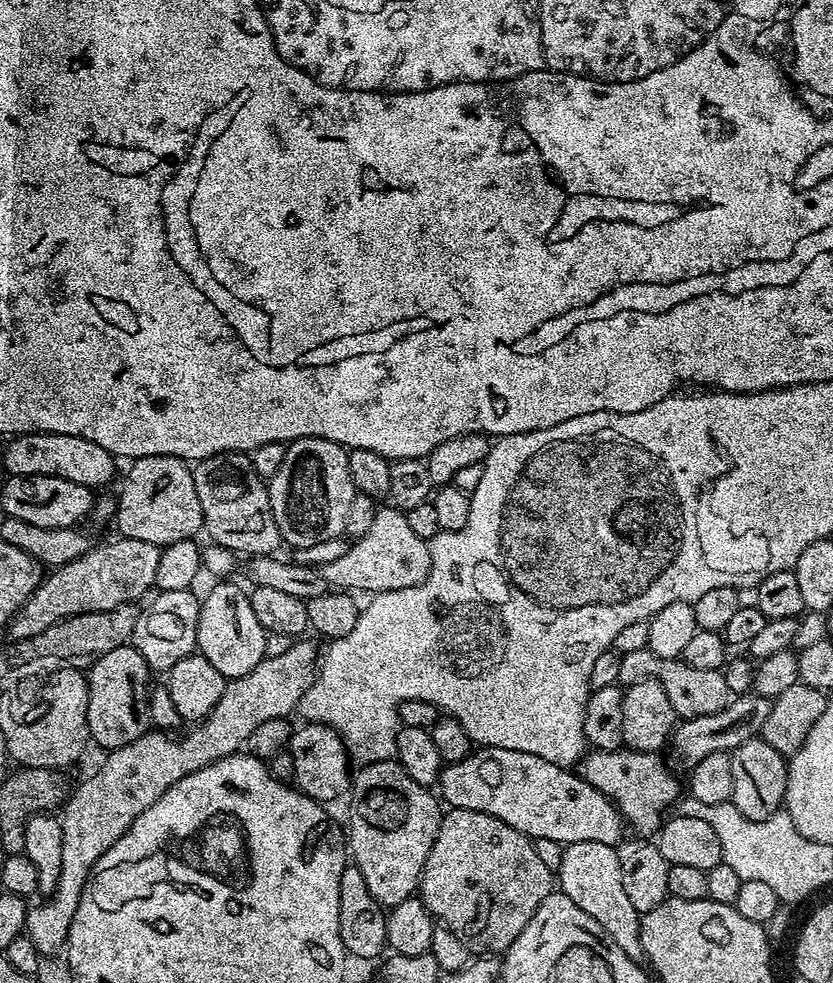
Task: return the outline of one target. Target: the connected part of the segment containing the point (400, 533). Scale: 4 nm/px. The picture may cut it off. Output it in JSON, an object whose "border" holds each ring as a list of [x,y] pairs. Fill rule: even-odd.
{"border":[[[393,506],[377,507],[374,523],[362,538],[352,540],[349,550],[334,562],[319,568],[322,578],[332,590],[351,590],[353,593],[389,592],[420,584],[428,577],[430,550],[428,541],[418,538],[406,522],[404,512]]]}

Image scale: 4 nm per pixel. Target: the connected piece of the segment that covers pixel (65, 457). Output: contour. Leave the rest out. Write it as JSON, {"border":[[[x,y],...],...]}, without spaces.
{"border":[[[25,432],[13,435],[9,440],[12,441],[4,448],[4,468],[8,476],[66,478],[93,490],[99,490],[116,476],[117,457],[102,450],[98,442],[86,442],[86,438],[78,438],[74,434],[53,432]]]}

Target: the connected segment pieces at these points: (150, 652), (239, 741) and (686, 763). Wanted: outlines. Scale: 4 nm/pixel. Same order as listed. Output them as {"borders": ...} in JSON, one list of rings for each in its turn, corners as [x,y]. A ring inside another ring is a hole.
{"borders":[[[[192,590],[157,591],[151,597],[152,605],[137,615],[130,643],[138,650],[138,654],[142,654],[142,658],[146,658],[149,669],[170,669],[176,662],[182,662],[182,658],[197,651],[196,635],[201,597],[194,593]]],[[[300,638],[292,643],[286,654],[278,654],[278,658],[265,656],[250,674],[242,674],[236,680],[228,680],[222,690],[222,698],[218,698],[218,706],[209,716],[199,721],[181,740],[175,740],[175,735],[167,731],[149,730],[143,732],[134,742],[121,748],[113,748],[100,764],[100,769],[93,776],[88,776],[76,789],[71,789],[70,795],[62,805],[58,819],[62,826],[62,870],[58,878],[55,892],[51,893],[35,908],[28,909],[28,923],[26,935],[34,942],[34,946],[41,954],[56,952],[65,947],[68,942],[70,922],[74,918],[74,910],[78,910],[78,902],[82,896],[84,884],[92,874],[92,868],[115,844],[120,843],[120,836],[142,814],[142,810],[149,808],[162,796],[174,782],[186,778],[191,772],[202,770],[202,766],[210,766],[227,756],[235,756],[247,745],[250,733],[262,722],[270,722],[270,718],[288,718],[291,712],[297,711],[300,699],[312,685],[312,680],[318,671],[318,652],[316,656],[315,639]]],[[[747,694],[748,696],[733,695],[727,706],[714,714],[699,716],[693,720],[680,720],[672,729],[670,749],[672,756],[684,767],[690,770],[706,754],[715,752],[731,753],[732,749],[742,746],[742,742],[754,740],[760,736],[762,726],[766,722],[766,714],[770,714],[772,700],[766,696]]]]}

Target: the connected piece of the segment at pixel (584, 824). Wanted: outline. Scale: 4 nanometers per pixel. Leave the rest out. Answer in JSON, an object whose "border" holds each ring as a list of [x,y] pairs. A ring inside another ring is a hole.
{"border":[[[477,747],[472,755],[460,759],[454,764],[445,765],[440,771],[438,789],[441,799],[453,808],[462,810],[478,810],[482,814],[490,814],[518,830],[522,835],[537,840],[553,840],[562,845],[574,842],[602,842],[613,846],[626,833],[626,821],[615,804],[603,796],[598,789],[584,781],[583,776],[571,776],[567,767],[546,762],[546,758],[538,758],[534,754],[526,754],[522,750],[506,750],[505,748]]]}

